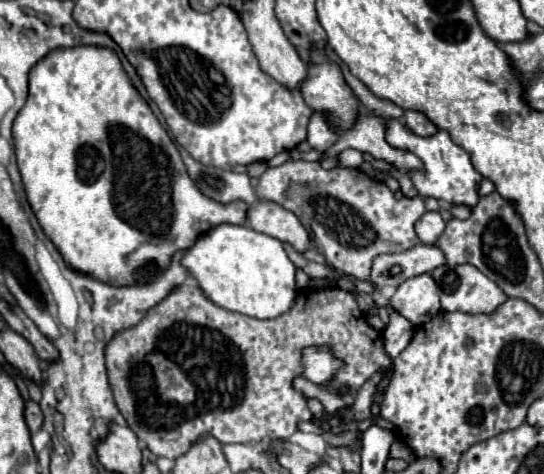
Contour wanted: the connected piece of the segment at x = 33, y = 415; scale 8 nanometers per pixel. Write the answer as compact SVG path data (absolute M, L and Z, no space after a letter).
M28 399L28 401L26 401L24 419L26 419L26 425L28 425L28 429L30 429L32 433L36 433L36 431L40 429L42 421L44 421L44 417L42 417L42 413L40 413L40 407L38 407L38 403L34 403L32 399Z

